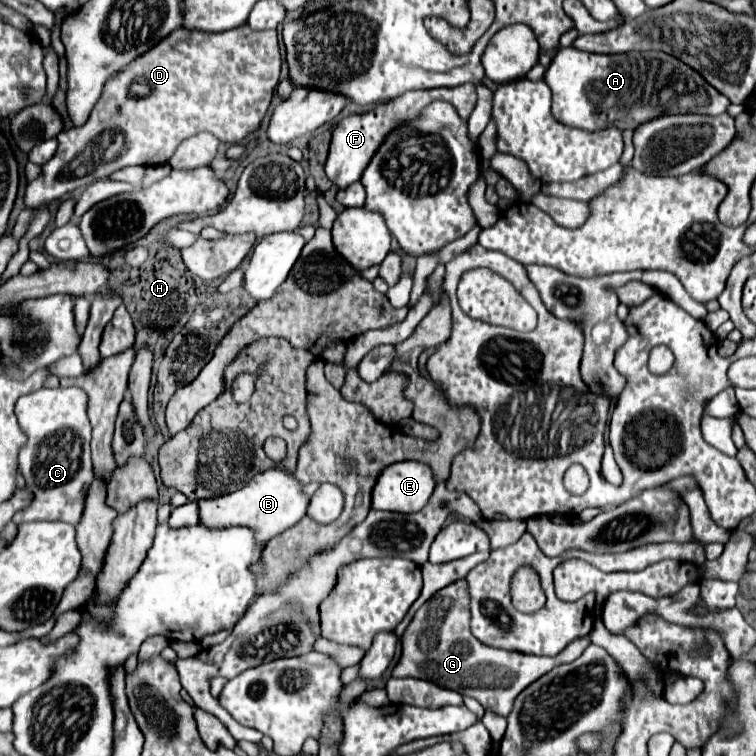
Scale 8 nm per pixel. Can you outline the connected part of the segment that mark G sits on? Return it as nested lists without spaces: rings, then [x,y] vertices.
[[[462,578],[446,586],[446,590],[434,594],[434,598],[430,598],[430,602],[424,602],[422,608],[416,612],[410,626],[402,634],[402,656],[392,670],[392,676],[412,676],[436,682],[438,686],[446,686],[448,690],[456,690],[462,696],[478,700],[486,710],[490,708],[498,716],[508,716],[516,696],[526,686],[548,674],[552,668],[574,662],[588,644],[588,636],[578,638],[578,642],[572,642],[570,646],[566,646],[566,650],[562,650],[562,654],[556,654],[554,658],[526,656],[484,646],[470,632],[470,592],[466,578]]]

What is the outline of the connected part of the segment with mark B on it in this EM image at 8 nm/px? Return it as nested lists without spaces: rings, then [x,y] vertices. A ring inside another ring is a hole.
[[[268,470],[250,480],[242,490],[198,502],[200,508],[200,524],[206,528],[228,528],[228,526],[246,526],[254,530],[256,542],[262,546],[264,542],[272,540],[274,536],[282,534],[286,528],[294,526],[306,516],[306,506],[310,502],[310,496],[302,492],[302,484],[282,472],[282,470]]]

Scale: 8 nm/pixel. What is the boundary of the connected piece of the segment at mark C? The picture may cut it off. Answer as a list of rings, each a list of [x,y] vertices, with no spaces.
[[[42,388],[18,398],[16,418],[26,434],[26,444],[18,454],[18,468],[34,498],[28,508],[14,514],[14,522],[64,520],[72,526],[80,522],[82,502],[88,484],[94,480],[90,458],[90,422],[86,416],[88,394],[82,388]]]

